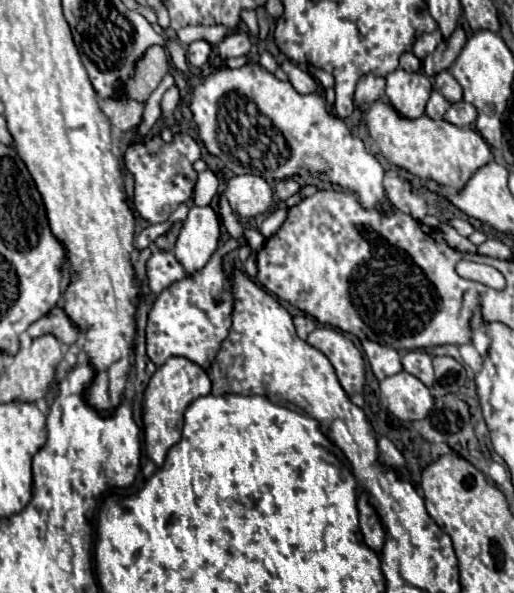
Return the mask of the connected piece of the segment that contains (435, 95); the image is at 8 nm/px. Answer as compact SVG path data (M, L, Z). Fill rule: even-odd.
M433 90L433 92L431 92L431 98L429 98L429 102L427 102L425 114L427 114L429 118L433 118L433 120L441 120L441 118L445 116L445 112L447 112L449 106L451 106L451 104L441 96L441 92Z

